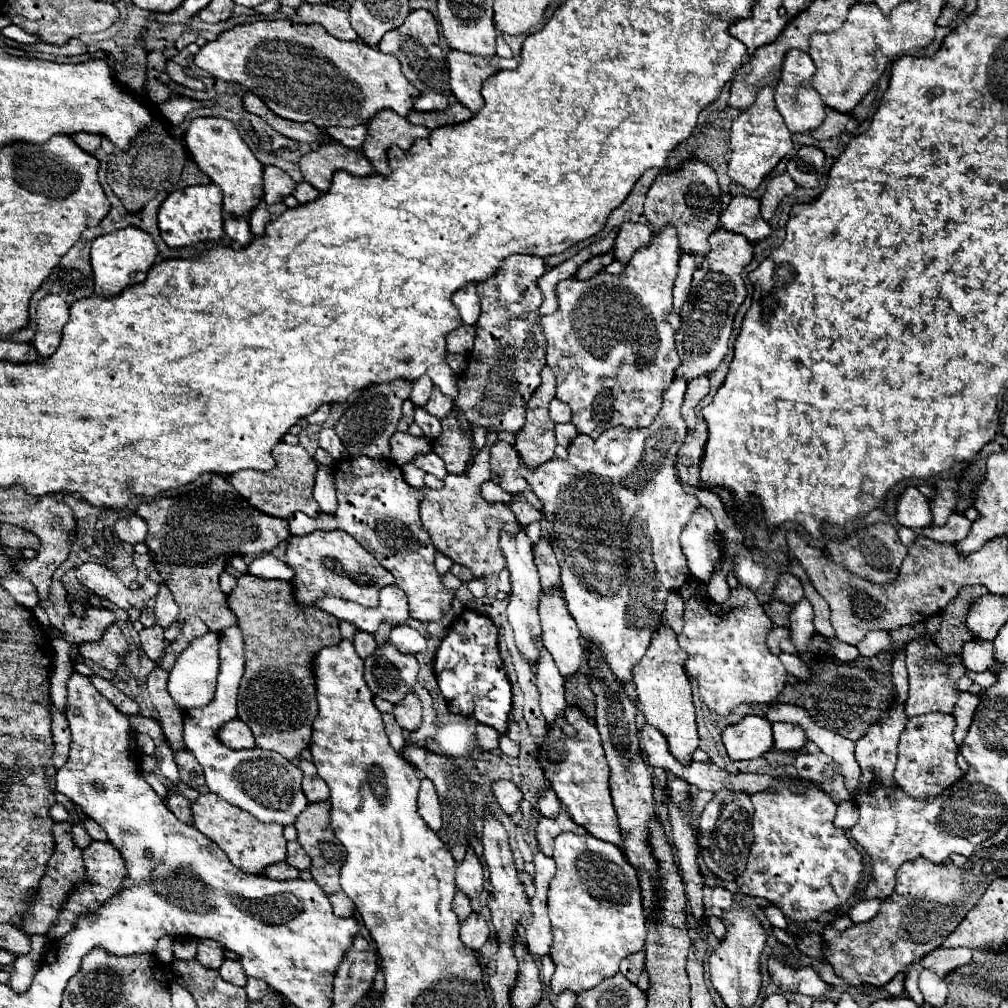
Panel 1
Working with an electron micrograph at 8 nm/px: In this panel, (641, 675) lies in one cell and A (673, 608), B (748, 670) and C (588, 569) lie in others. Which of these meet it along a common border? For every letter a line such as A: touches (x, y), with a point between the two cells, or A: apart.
A: touches (670, 628)
B: touches (685, 657)
C: touches (644, 652)

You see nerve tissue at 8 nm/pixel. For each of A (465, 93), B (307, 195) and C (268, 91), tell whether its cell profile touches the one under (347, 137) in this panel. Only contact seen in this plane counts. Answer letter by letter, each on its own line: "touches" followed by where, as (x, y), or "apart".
A: apart
B: apart
C: touches (346, 126)

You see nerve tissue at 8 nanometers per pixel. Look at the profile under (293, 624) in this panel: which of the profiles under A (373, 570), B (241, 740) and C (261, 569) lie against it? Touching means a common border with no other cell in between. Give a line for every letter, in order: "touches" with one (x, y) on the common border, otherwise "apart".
A: touches (296, 600)
B: touches (250, 729)
C: touches (268, 579)

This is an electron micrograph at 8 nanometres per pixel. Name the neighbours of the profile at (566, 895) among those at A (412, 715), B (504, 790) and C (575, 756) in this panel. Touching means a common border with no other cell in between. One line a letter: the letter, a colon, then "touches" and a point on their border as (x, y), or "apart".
A: apart
B: apart
C: touches (604, 840)

